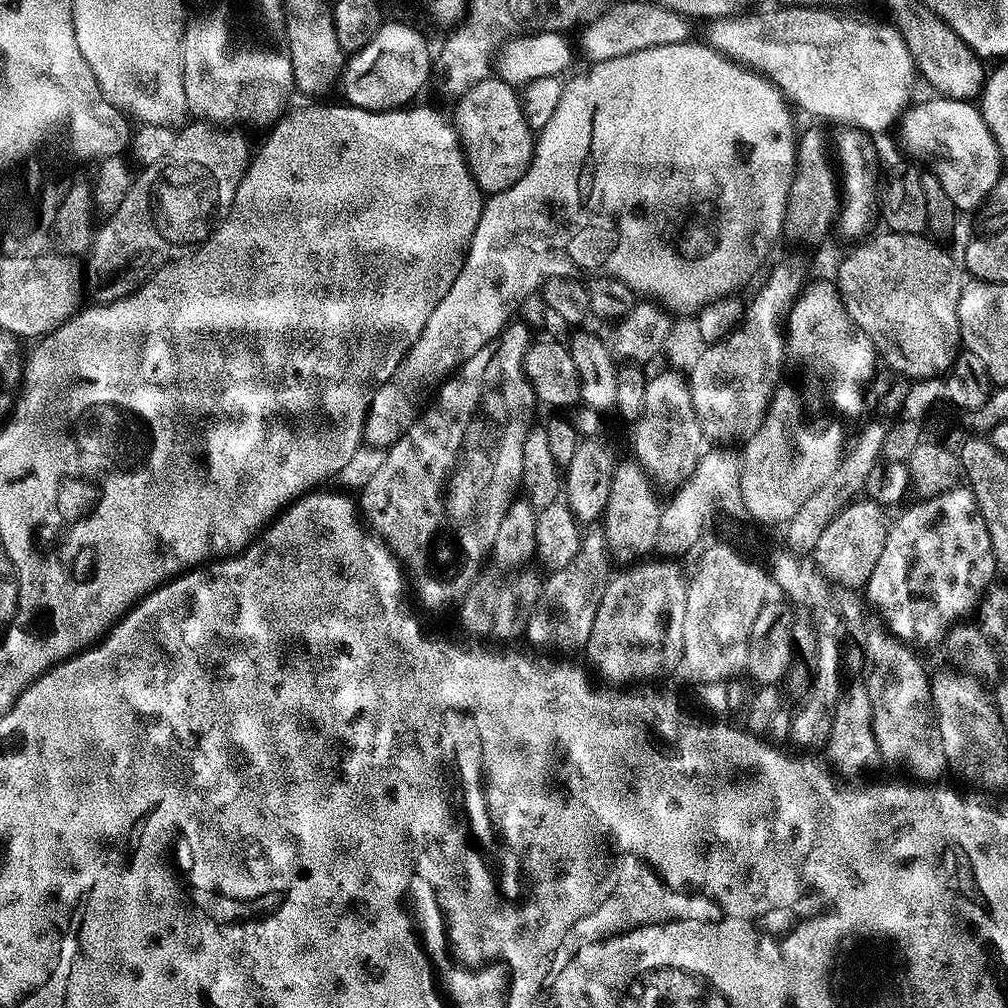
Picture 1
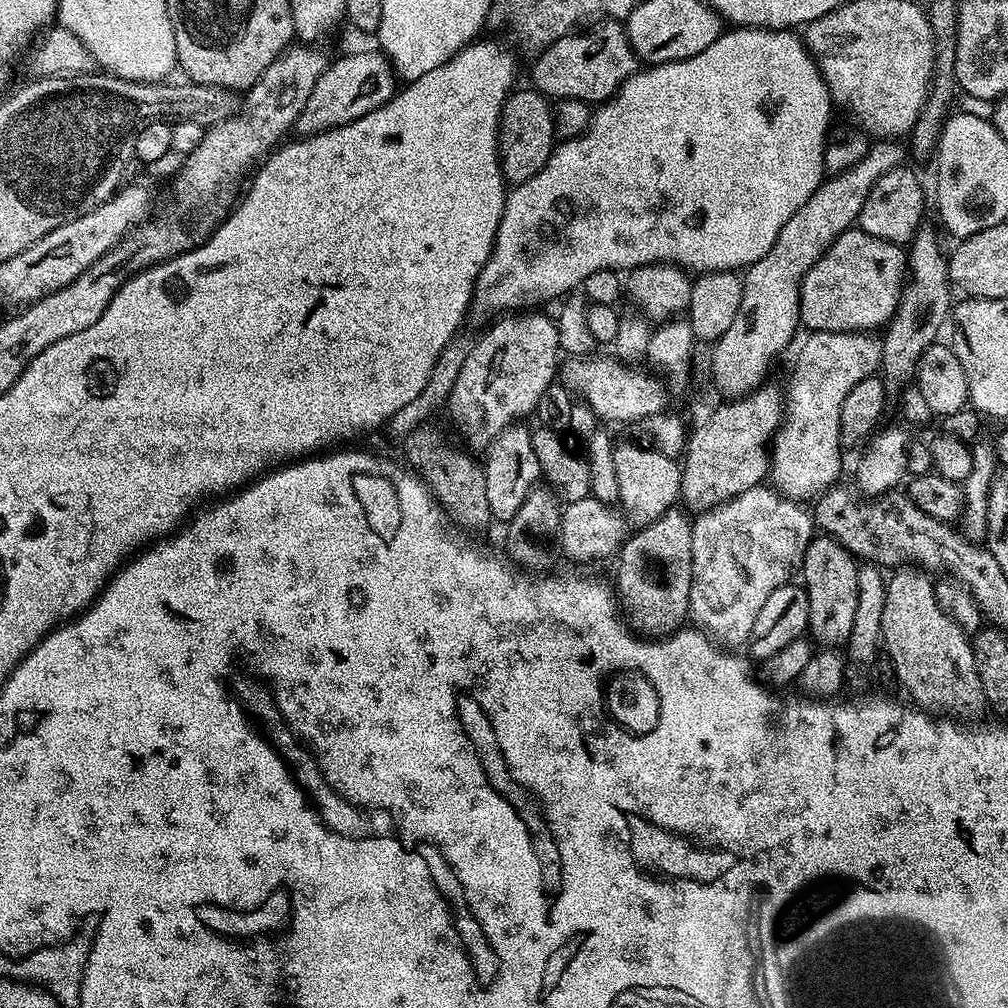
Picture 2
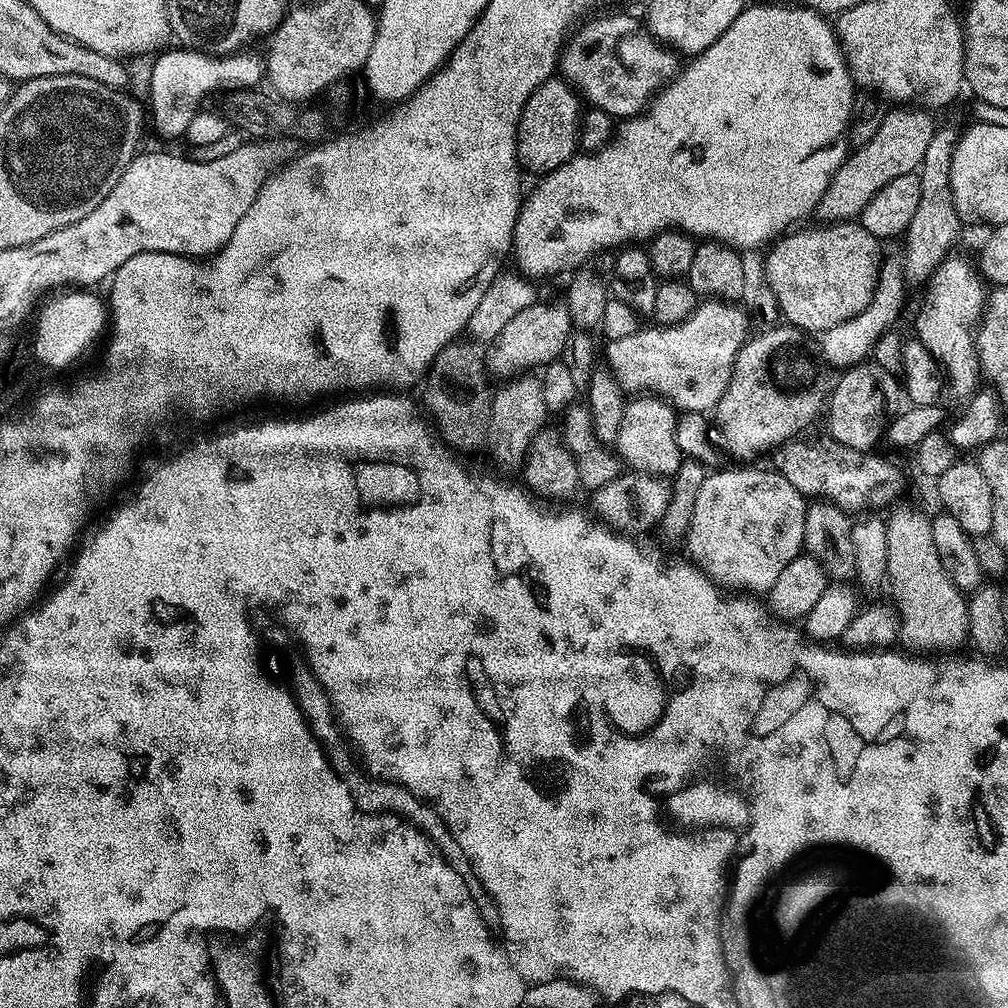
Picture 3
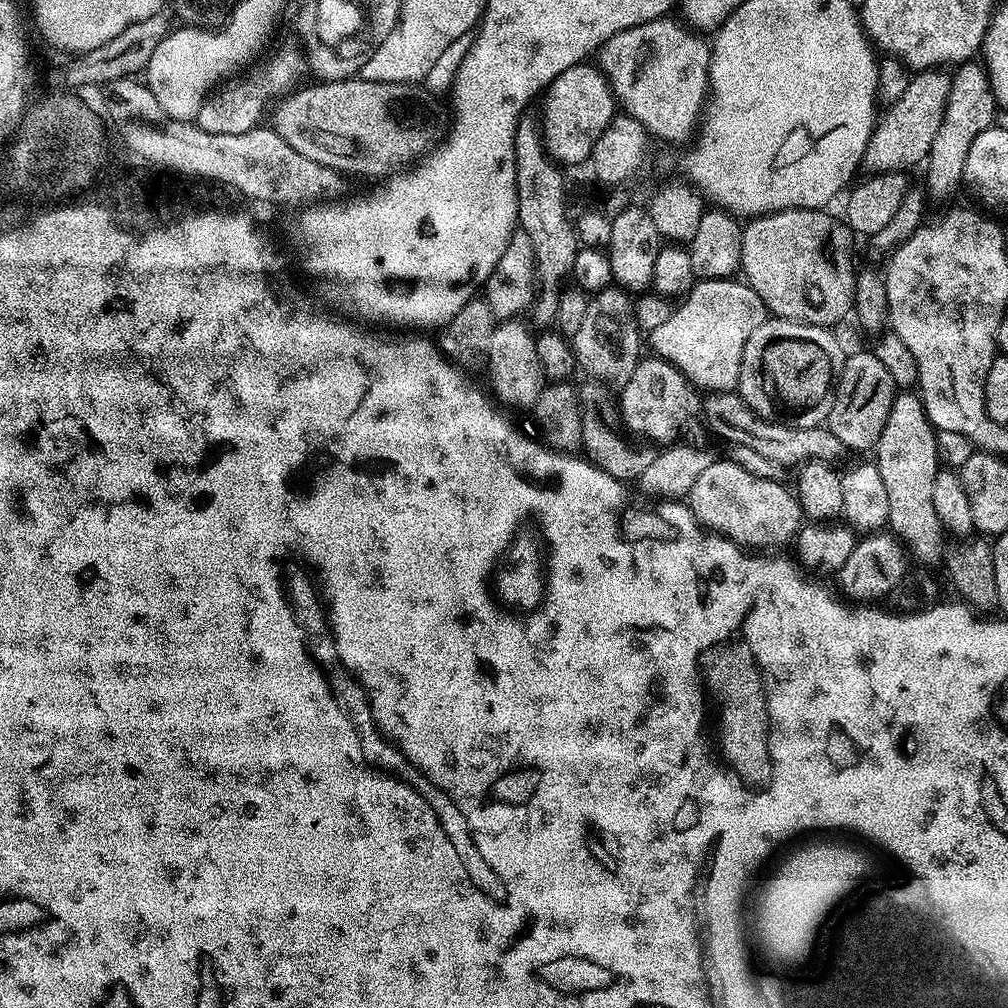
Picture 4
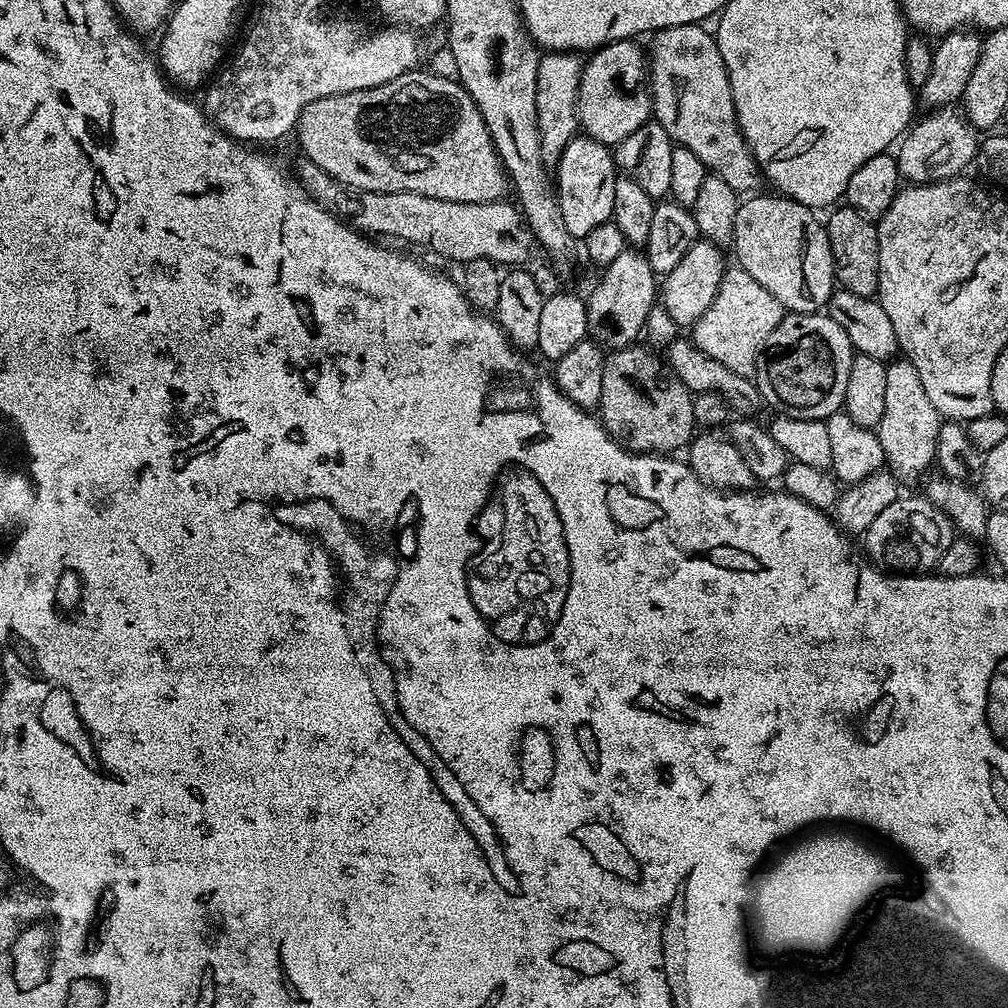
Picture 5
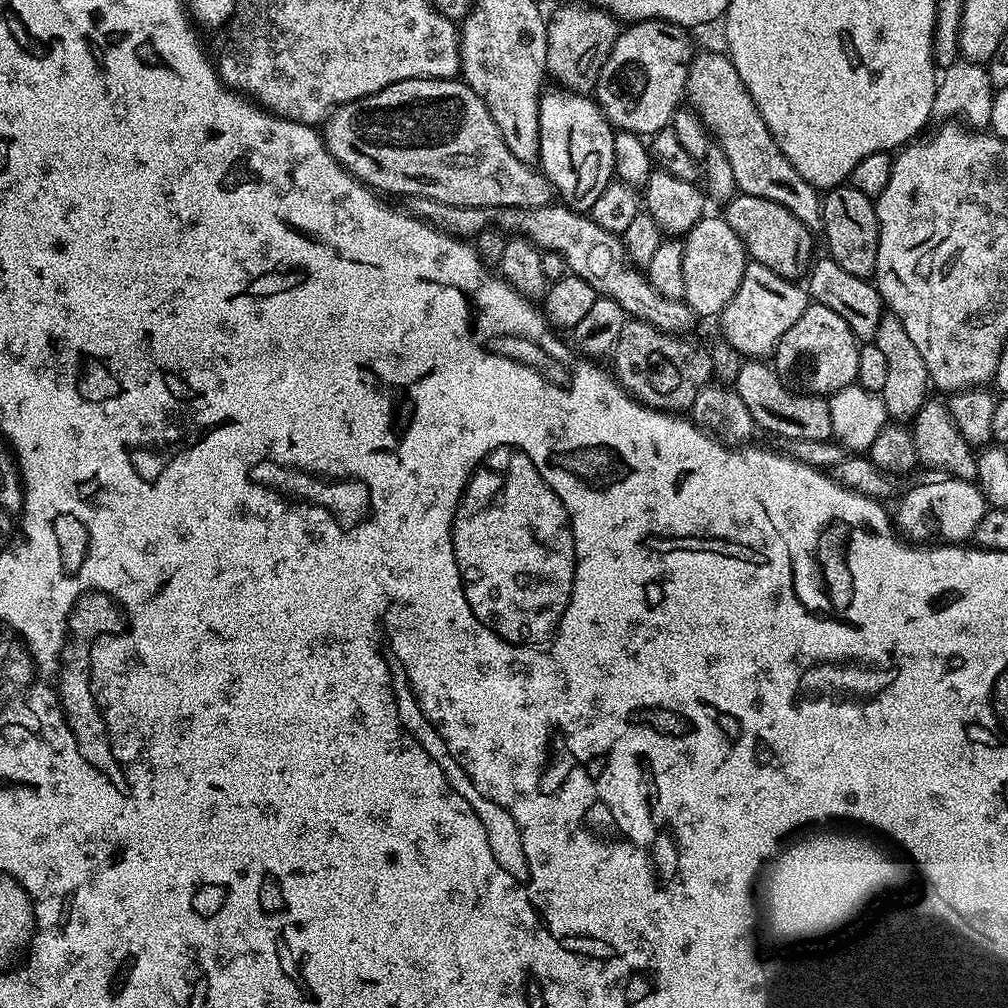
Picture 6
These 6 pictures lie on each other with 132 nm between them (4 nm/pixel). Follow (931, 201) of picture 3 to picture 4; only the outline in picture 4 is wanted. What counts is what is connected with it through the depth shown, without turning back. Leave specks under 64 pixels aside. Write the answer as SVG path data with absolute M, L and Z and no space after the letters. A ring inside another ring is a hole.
M965 62L951 73L951 78L946 114L942 114L942 126L938 126L938 134L934 134L934 146L930 146L930 154L926 161L926 192L929 197L948 196L956 187L961 187L966 154L970 154L970 142L974 142L974 138L978 138L982 130L997 123L998 105L988 77L988 69L983 63Z

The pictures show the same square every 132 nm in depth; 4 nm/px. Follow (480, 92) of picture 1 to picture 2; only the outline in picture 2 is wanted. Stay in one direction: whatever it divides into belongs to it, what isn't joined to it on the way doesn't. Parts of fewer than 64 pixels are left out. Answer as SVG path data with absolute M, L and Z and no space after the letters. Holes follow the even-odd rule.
M531 86L513 91L504 101L504 109L500 115L500 169L505 181L515 186L534 178L542 166L550 158L554 145L557 143L556 131L552 114L554 108L549 97L536 91Z

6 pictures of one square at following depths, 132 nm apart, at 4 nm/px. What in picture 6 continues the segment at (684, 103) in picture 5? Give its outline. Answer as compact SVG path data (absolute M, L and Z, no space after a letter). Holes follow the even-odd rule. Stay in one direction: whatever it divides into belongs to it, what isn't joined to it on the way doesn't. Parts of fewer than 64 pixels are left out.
M697 51L688 68L684 91L687 103L703 120L715 143L720 144L726 152L726 158L730 158L737 189L745 196L778 202L809 230L819 229L822 224L821 193L808 184L806 178L802 178L794 166L790 166L786 154L778 150L778 142L774 142L766 122L762 122L762 114L758 114L758 106L754 106L750 90L746 90L742 78L738 78L738 70L734 70L727 55L723 51Z

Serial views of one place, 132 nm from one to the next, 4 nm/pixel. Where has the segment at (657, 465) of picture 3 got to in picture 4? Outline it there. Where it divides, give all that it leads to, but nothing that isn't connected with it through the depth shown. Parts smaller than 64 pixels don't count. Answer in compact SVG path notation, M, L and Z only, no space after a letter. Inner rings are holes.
M655 354L643 357L638 366L634 368L634 373L627 382L621 387L620 408L618 404L618 414L621 423L629 433L644 434L652 441L660 443L660 446L668 446L675 443L680 437L680 430L684 422L691 417L690 410L690 385L685 380L677 368L668 360L664 360Z

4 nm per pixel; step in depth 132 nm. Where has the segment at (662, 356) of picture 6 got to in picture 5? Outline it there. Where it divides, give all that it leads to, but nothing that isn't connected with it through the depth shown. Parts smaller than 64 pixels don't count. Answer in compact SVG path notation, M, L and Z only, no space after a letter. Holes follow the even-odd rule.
M640 347L618 348L607 353L598 419L608 434L630 452L679 453L676 452L679 448L680 451L687 449L692 443L698 428L694 418L694 394L671 371L660 372L662 362L656 358L655 351ZM640 379L644 379L644 392L628 381Z

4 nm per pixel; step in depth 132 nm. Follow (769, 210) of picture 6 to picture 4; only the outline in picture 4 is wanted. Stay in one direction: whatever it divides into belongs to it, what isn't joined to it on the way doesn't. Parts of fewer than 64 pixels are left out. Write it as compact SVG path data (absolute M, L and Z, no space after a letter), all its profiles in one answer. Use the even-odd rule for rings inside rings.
M791 208L785 212L753 216L743 225L740 272L758 294L758 298L762 298L773 317L827 328L836 326L844 315L852 312L852 290L856 285L856 272L852 268L852 256L848 253L848 240L844 237L846 228L839 219L831 220L828 214L827 211L815 208Z

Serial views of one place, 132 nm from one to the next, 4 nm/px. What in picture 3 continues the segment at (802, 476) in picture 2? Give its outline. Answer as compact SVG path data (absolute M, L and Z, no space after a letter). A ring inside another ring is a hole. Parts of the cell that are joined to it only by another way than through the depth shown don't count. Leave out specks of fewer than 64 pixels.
M885 255L880 261L880 269L876 274L876 285L872 291L870 302L866 310L854 314L846 322L838 322L838 326L830 326L818 340L818 347L827 363L833 369L845 370L855 364L863 364L871 357L874 342L882 333L889 331L892 324L900 316L900 311L904 308L904 284L906 277L904 275L904 257Z

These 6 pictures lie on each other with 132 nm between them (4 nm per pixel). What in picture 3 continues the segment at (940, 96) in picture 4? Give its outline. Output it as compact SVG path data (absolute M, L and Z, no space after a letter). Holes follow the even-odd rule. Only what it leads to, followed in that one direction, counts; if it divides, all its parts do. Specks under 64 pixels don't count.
M896 106L885 111L882 126L874 133L870 142L853 147L842 166L830 178L830 186L826 186L826 194L818 202L815 215L824 222L852 222L860 215L860 211L894 178L902 178L902 174L910 174L919 169L922 158L926 158L926 150L930 146L930 138L934 138L938 124L932 121L933 113L917 106Z

